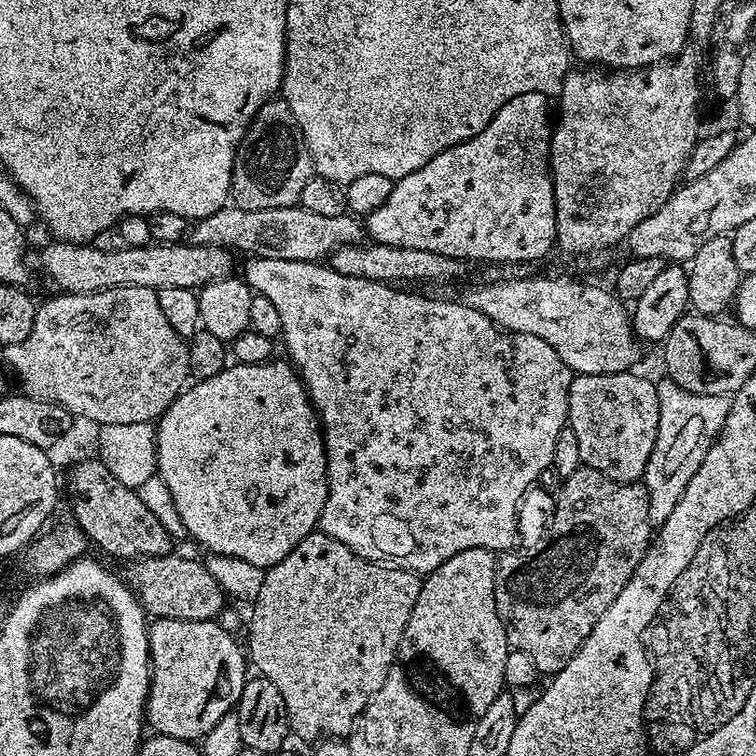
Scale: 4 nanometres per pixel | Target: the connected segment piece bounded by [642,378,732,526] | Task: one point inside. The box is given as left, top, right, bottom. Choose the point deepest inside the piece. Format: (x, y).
(688, 424)

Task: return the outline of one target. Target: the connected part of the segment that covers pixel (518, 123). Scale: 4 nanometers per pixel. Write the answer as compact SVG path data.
M541 92L518 94L518 98L510 98L494 118L474 138L449 148L443 148L426 166L414 170L414 174L406 174L401 180L393 183L390 196L382 202L380 208L367 213L366 232L375 243L394 246L406 246L410 250L430 250L430 254L446 254L455 260L493 260L496 264L520 264L523 260L540 260L556 244L556 207L554 206L554 190L552 189L552 170L548 167L548 142L550 139L550 112L548 116L549 97Z

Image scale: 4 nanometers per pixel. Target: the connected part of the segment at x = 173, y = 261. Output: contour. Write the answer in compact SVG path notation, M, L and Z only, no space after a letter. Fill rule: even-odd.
M151 242L140 248L117 246L118 248L112 248L109 252L103 252L102 249L92 248L96 246L88 244L51 243L40 252L40 268L64 294L101 292L107 288L125 288L126 286L142 286L153 290L166 286L182 286L199 290L210 282L226 279L234 272L233 253L229 249L219 248L214 244Z

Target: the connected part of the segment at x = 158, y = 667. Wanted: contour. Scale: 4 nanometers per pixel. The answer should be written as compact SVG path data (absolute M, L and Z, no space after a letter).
M156 618L151 621L148 648L152 679L148 685L148 703L144 706L144 715L147 727L153 733L189 742L199 741L206 731L204 715L208 712L208 703L215 698L216 691L220 688L222 703L229 706L237 703L244 683L250 676L250 668L246 663L246 652L241 641L239 644L232 636L235 635L216 620Z

